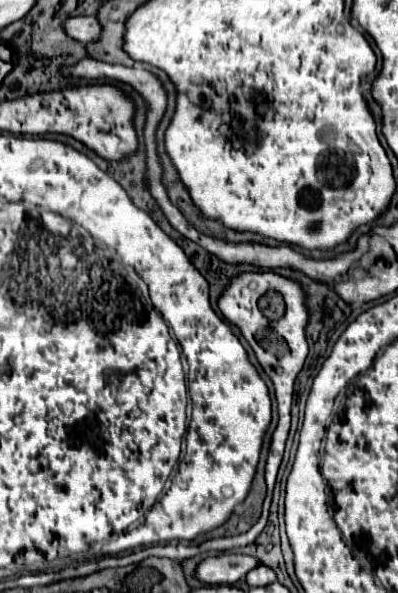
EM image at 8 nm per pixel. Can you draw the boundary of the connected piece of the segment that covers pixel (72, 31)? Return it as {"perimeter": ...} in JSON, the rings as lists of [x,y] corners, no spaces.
{"perimeter":[[[76,16],[76,18],[66,20],[64,30],[74,40],[88,44],[88,42],[94,42],[100,36],[100,22],[98,22],[96,16]]]}

